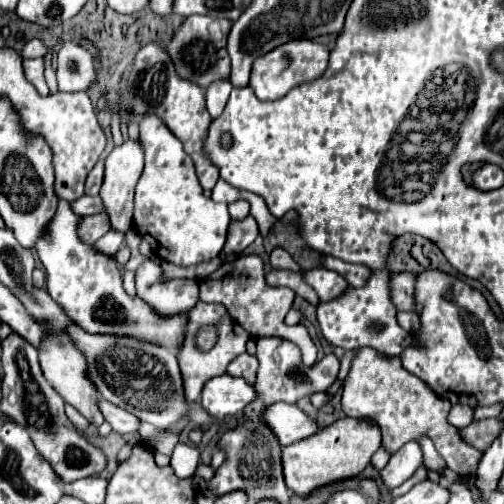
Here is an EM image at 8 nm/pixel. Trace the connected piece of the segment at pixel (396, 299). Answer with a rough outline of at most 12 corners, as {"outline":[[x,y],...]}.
{"outline":[[391,273],[391,301],[413,311],[413,273]]}

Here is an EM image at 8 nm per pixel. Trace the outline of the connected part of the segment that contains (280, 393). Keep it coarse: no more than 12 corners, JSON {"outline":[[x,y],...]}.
{"outline":[[279,337],[257,339],[255,387],[261,399],[295,403],[337,381],[337,355],[313,367]]}

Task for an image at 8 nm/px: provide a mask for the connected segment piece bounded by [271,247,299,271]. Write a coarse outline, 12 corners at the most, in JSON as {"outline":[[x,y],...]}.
{"outline":[[275,247],[271,255],[273,267],[299,271],[291,255],[283,247]]}

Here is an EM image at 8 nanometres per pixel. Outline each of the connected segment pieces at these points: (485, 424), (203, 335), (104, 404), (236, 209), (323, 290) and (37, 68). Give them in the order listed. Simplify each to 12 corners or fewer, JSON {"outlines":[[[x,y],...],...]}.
{"outlines":[[[481,419],[461,429],[461,435],[485,451],[499,437],[499,419]],[[205,327],[197,335],[201,349],[211,349],[215,331]],[[101,401],[101,413],[113,431],[137,435],[139,419],[109,401]],[[235,201],[229,205],[233,221],[241,221],[249,215],[247,201]],[[313,268],[305,281],[317,291],[321,303],[351,289],[343,275]],[[25,59],[25,77],[41,95],[49,95],[43,59]]]}

